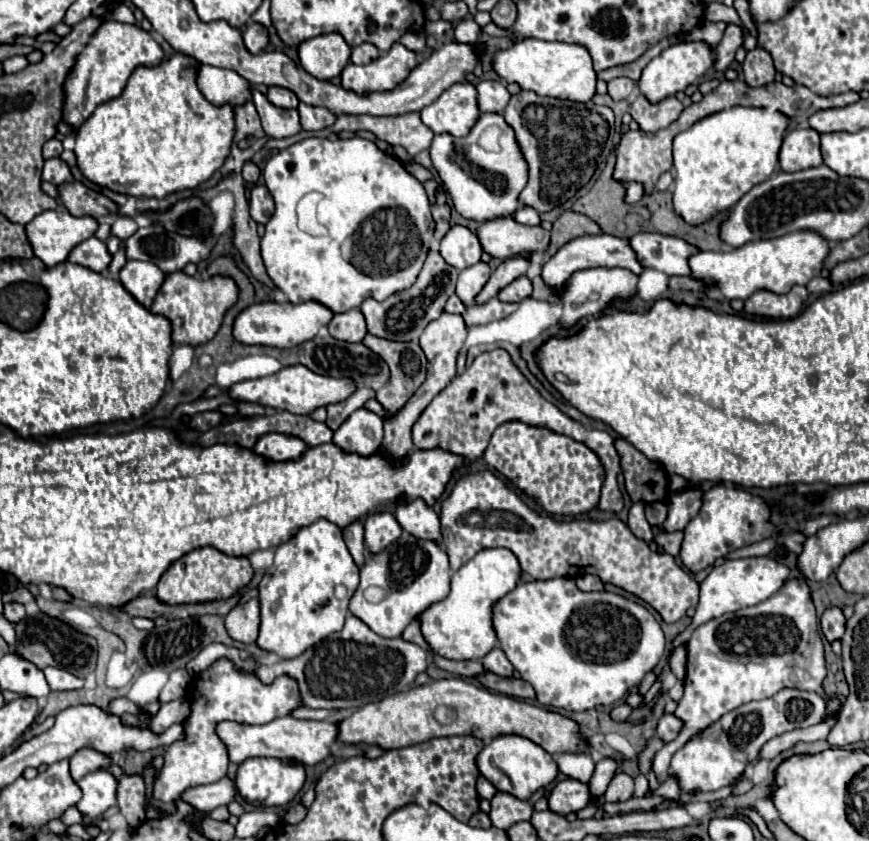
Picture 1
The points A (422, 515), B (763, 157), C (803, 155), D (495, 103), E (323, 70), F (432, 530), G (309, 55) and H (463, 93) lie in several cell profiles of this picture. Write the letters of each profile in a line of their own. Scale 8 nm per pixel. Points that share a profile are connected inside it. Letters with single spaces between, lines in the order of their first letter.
A F
B
C
D
E G
H

